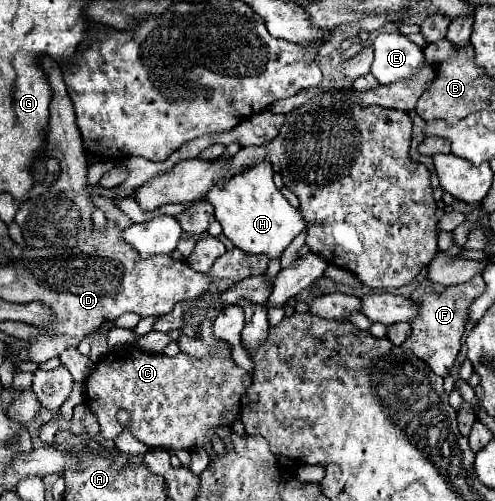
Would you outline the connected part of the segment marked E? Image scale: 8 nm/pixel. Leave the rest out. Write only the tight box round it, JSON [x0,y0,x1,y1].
[371,33,425,85]

